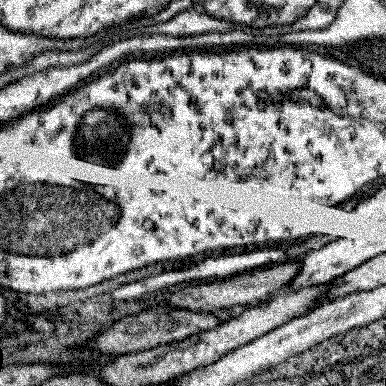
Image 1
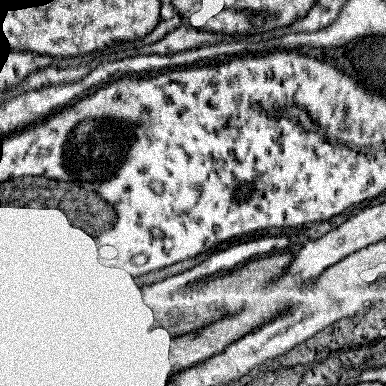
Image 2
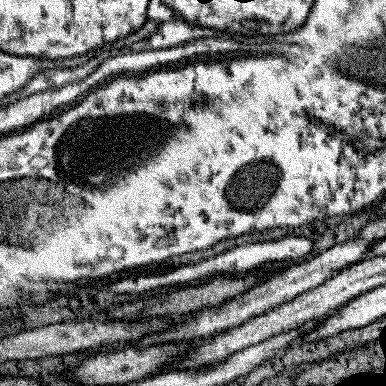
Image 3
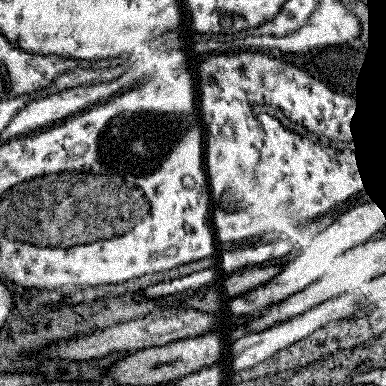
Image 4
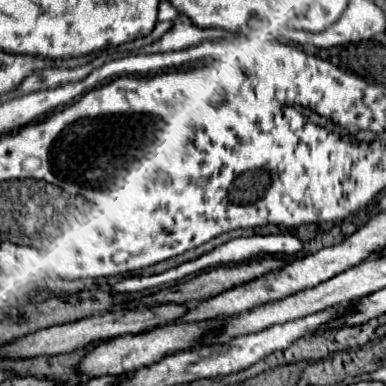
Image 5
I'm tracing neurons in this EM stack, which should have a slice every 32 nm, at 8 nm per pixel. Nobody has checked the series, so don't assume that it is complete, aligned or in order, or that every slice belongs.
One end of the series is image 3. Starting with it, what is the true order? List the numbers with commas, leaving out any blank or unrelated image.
3, 5, 4, 2, 1

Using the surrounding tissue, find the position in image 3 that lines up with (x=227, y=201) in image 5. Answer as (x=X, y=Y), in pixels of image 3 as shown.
(x=228, y=201)

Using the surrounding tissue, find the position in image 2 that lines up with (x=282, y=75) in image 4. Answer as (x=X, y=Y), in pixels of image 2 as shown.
(x=310, y=75)

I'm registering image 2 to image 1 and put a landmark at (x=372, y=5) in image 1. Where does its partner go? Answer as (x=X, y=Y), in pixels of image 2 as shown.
(x=376, y=3)

